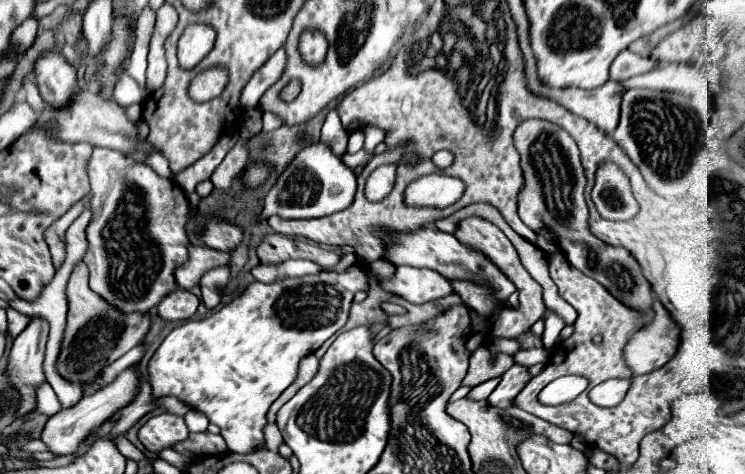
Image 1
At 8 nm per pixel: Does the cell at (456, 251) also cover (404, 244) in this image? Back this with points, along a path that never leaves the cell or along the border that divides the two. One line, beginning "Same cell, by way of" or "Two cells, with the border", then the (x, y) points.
Same cell, by way of (454, 246)

